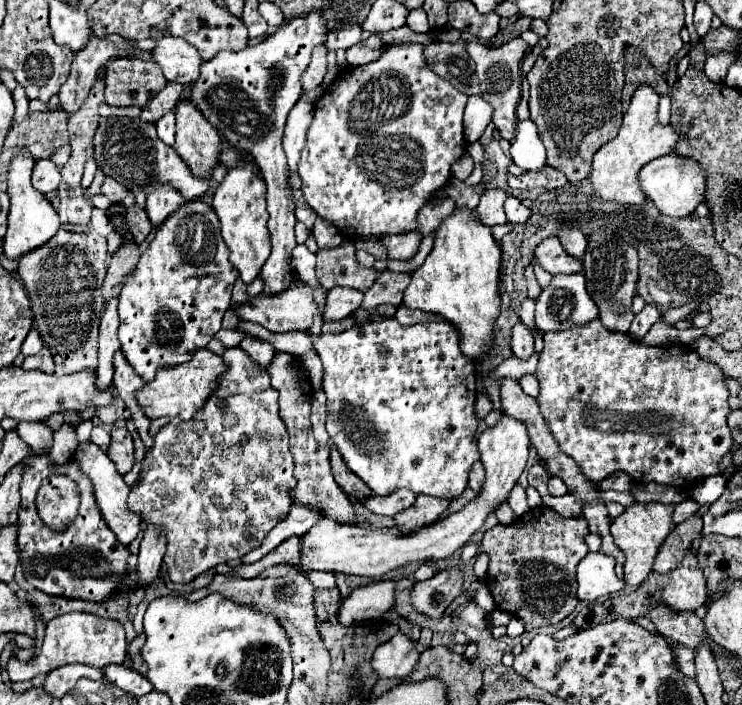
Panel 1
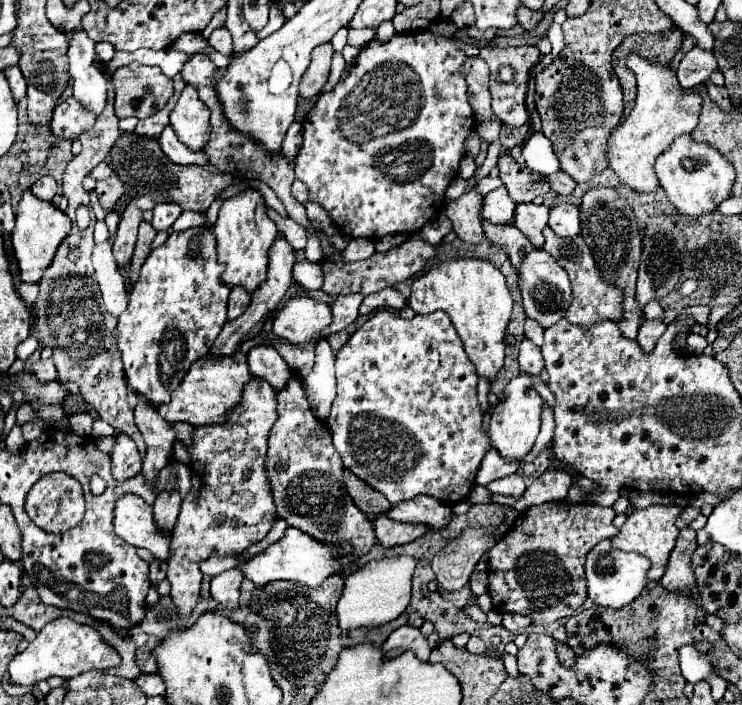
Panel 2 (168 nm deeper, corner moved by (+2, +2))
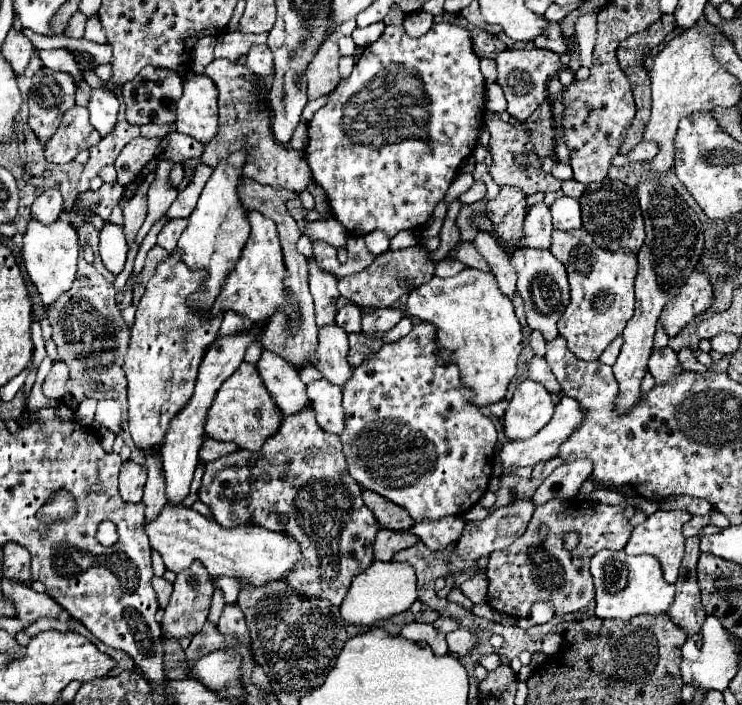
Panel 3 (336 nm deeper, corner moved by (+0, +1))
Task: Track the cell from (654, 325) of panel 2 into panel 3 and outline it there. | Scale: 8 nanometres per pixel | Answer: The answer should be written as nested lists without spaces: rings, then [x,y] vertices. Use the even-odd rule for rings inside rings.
[[[665,347],[663,351],[655,351],[649,359],[649,371],[651,371],[653,379],[657,381],[657,385],[673,381],[677,377],[677,371],[679,371],[677,353],[669,347]]]

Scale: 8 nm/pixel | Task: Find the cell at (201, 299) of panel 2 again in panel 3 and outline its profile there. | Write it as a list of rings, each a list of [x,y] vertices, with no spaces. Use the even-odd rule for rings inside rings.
[[[175,251],[157,267],[137,305],[123,367],[129,381],[129,431],[133,443],[143,453],[159,453],[165,445],[169,423],[191,399],[201,359],[207,347],[217,339],[221,315],[201,319],[201,315],[187,305],[187,297],[201,291],[203,283],[205,271],[189,271]]]

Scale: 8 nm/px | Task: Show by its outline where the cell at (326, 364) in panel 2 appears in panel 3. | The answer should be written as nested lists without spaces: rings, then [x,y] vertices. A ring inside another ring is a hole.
[[[321,378],[307,387],[307,393],[317,415],[317,423],[325,431],[339,435],[345,429],[345,411],[341,407],[341,387]]]

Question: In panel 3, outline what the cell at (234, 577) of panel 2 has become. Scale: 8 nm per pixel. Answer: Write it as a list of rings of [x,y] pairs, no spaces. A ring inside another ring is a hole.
[[[227,605],[223,609],[223,615],[221,615],[217,627],[219,627],[221,635],[233,635],[239,641],[243,641],[247,647],[251,647],[249,629],[247,629],[245,617],[243,617],[243,613],[241,613],[241,609],[237,605]]]

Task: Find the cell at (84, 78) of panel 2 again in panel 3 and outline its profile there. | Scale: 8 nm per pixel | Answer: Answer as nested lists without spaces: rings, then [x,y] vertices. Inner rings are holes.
[[[95,89],[95,91],[91,91],[91,101],[89,101],[87,109],[91,113],[91,125],[99,131],[99,135],[101,137],[109,135],[109,131],[113,131],[113,127],[117,123],[117,115],[119,115],[117,97],[109,91]]]

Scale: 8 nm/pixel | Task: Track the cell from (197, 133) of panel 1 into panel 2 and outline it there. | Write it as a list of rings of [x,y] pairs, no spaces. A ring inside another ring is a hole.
[[[185,86],[181,92],[173,112],[171,112],[171,126],[185,146],[191,150],[203,150],[209,140],[209,110],[199,100],[197,90],[193,86]]]

